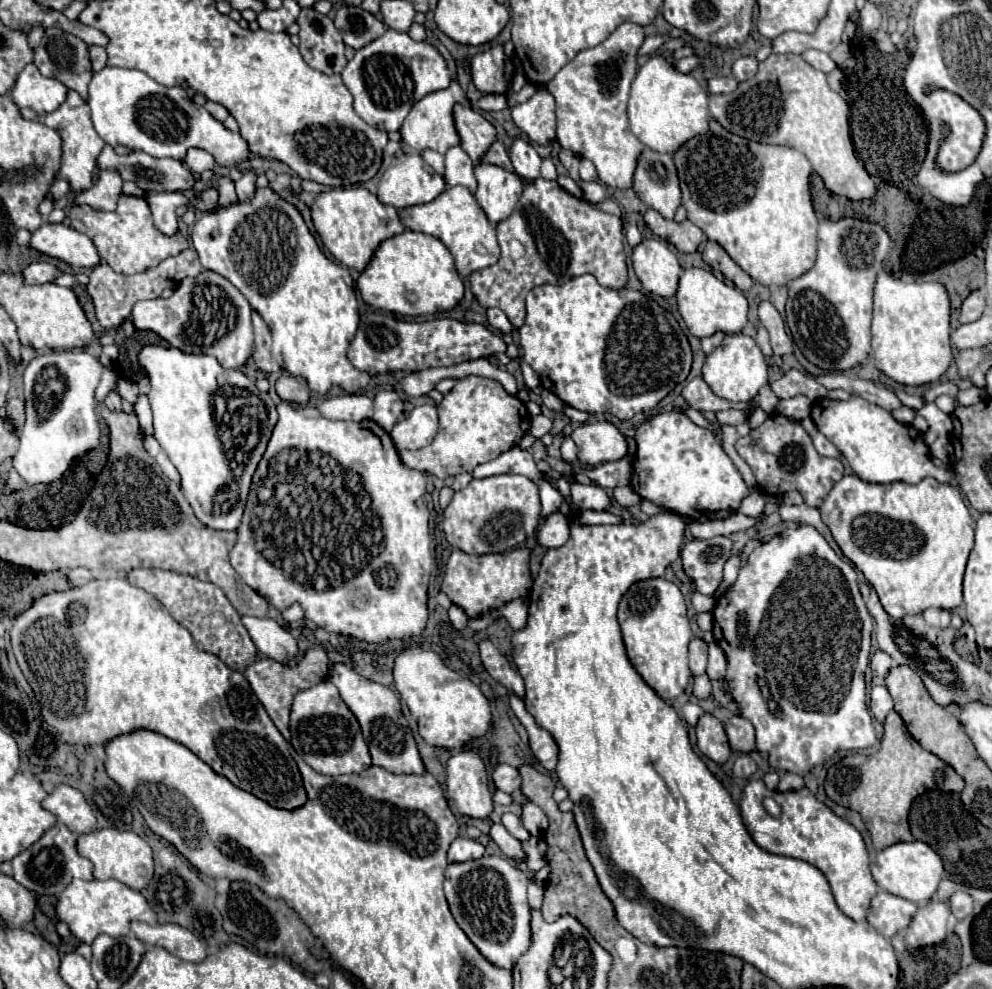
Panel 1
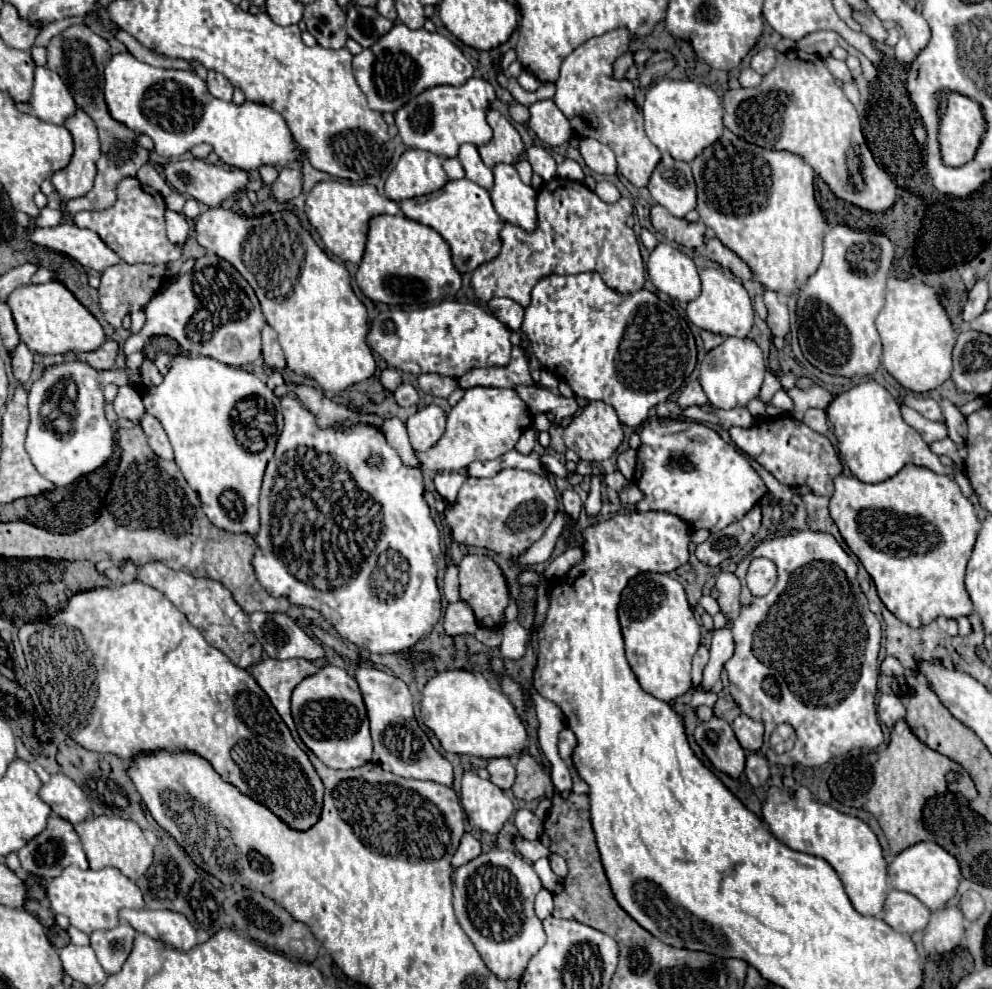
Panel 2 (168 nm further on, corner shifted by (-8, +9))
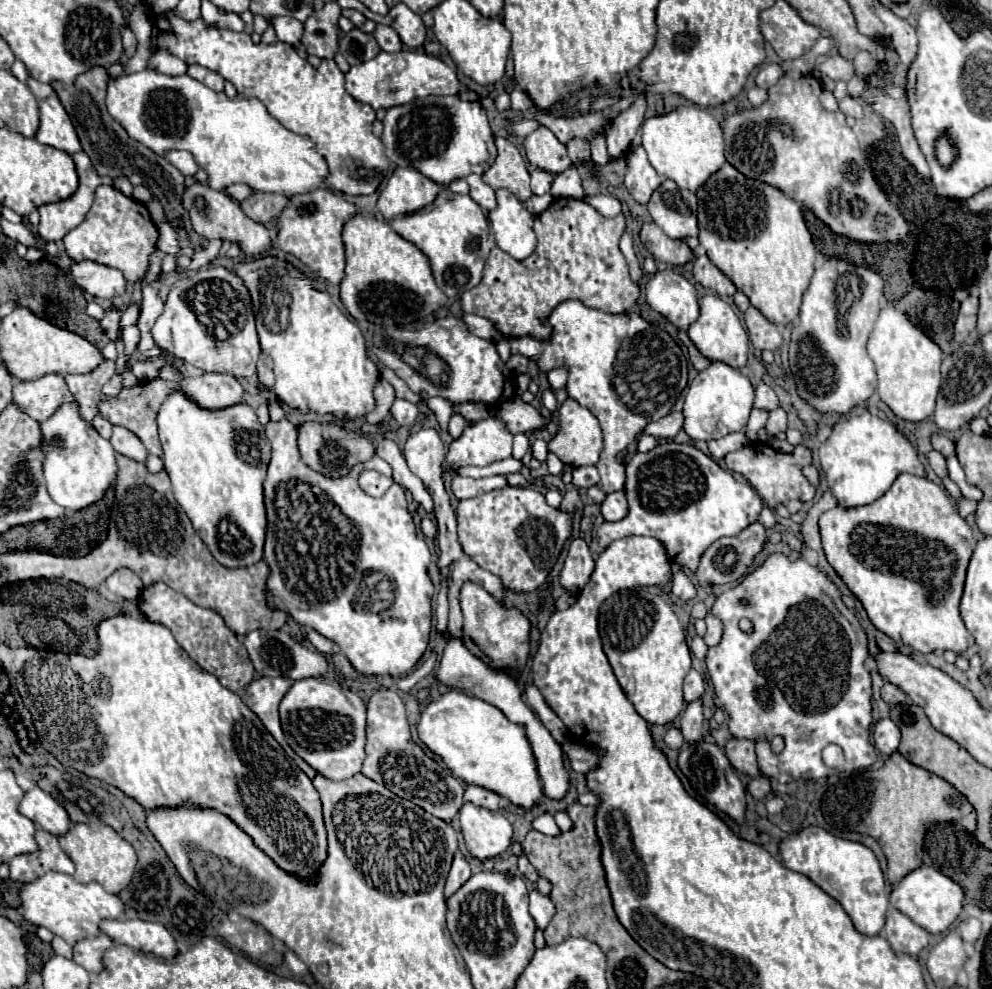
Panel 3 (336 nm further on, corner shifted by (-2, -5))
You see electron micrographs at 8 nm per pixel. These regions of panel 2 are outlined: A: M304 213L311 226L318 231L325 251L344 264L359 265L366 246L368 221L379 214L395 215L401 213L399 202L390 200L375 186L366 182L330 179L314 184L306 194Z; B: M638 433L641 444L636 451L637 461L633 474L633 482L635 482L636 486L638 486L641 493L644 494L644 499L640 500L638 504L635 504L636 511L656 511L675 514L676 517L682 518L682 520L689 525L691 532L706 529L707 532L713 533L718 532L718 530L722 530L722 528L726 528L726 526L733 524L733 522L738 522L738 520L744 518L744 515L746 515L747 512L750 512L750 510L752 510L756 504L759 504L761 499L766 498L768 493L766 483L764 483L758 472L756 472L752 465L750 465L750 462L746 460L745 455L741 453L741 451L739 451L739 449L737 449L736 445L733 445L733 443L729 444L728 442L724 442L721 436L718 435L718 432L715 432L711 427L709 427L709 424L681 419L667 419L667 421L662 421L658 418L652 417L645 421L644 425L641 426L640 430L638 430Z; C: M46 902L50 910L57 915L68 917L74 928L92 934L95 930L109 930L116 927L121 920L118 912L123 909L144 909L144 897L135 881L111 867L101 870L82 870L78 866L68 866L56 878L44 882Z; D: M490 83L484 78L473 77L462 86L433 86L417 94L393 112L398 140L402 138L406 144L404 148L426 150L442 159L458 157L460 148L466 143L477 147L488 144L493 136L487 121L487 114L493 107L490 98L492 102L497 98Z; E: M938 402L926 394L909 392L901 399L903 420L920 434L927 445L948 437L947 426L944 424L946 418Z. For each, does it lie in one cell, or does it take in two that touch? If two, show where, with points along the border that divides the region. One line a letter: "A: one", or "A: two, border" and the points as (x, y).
A: one
B: one
C: one
D: one
E: two, border (901, 404), (916, 409), (927, 419), (943, 423)

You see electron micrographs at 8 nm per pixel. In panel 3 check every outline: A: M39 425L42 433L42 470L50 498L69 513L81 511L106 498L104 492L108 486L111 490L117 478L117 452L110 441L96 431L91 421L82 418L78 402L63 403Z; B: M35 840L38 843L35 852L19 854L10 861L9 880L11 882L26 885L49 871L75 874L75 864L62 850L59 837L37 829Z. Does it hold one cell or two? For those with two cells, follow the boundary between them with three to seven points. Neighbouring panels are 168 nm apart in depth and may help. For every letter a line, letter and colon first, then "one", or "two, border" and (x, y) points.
A: one
B: one

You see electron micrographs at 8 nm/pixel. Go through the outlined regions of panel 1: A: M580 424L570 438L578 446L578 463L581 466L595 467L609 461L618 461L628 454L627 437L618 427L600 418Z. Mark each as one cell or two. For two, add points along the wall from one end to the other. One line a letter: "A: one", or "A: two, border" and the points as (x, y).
A: one

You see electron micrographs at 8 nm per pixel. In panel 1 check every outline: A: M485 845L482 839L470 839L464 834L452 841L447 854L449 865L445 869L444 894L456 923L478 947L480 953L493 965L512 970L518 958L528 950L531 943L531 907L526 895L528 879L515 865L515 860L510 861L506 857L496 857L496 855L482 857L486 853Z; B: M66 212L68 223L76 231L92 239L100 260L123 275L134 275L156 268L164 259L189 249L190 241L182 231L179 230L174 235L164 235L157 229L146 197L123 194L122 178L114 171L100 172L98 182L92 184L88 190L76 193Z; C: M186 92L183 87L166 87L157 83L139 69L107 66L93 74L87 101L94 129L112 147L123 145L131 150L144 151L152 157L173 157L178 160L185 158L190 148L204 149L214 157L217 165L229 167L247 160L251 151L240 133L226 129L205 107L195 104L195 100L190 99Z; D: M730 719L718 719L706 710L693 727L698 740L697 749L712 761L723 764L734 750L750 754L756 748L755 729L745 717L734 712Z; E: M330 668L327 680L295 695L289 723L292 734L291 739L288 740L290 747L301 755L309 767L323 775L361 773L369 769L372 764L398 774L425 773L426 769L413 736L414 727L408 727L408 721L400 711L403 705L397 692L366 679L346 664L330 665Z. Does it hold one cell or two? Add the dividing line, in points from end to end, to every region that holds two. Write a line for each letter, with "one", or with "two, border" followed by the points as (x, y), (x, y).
A: two, border (482, 857), (465, 860), (449, 863)
B: two, border (122, 194), (117, 198), (116, 205), (112, 210), (100, 210), (87, 203), (72, 203)
C: one
D: two, border (724, 719), (724, 732), (732, 750)
E: two, border (327, 679), (337, 688), (339, 696), (355, 717), (367, 745), (372, 763)

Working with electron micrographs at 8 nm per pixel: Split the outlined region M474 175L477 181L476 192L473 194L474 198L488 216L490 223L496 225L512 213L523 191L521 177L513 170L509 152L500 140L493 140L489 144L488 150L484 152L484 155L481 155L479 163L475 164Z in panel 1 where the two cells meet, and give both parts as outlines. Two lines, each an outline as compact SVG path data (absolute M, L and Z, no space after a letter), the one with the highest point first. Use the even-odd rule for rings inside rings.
M493 140L488 146L488 150L481 155L479 162L492 163L494 165L499 165L507 171L513 171L512 162L509 159L509 152L504 147L500 140Z
M479 162L475 164L474 175L477 181L474 198L490 223L498 224L506 219L518 204L523 191L521 177L499 165Z

